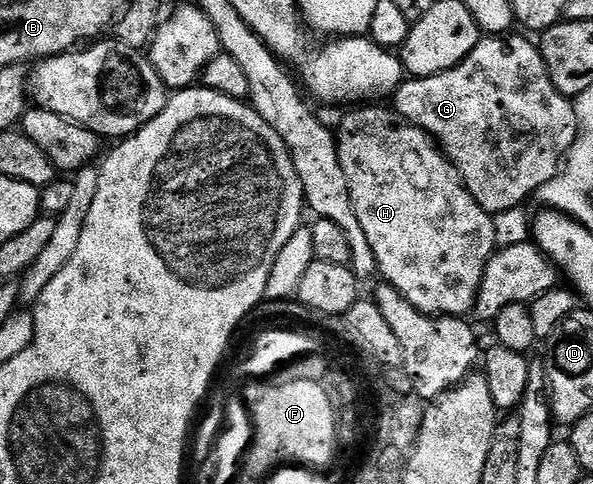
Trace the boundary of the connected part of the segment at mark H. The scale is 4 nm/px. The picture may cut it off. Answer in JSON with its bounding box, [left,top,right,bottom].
[336,106,498,317]

